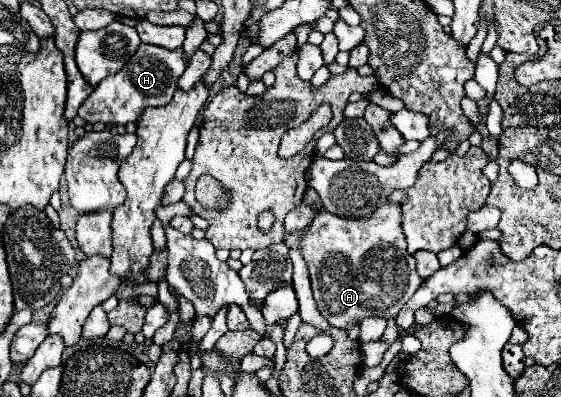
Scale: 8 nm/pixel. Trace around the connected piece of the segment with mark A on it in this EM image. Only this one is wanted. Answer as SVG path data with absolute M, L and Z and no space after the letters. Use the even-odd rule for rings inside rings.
M391 201L361 219L345 219L321 211L307 229L285 235L285 245L301 251L309 267L317 307L337 329L351 329L365 317L397 317L399 309L413 297L423 281L415 271L415 259L405 247L401 205ZM375 269L379 269L377 279L373 279Z

